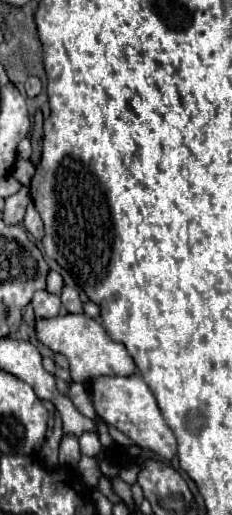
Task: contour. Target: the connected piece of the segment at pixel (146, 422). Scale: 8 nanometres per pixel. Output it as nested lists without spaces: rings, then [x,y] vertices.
[[[133,373],[127,377],[119,377],[119,375],[93,377],[91,379],[91,393],[93,393],[95,411],[105,423],[109,423],[111,427],[125,433],[139,447],[149,449],[163,459],[171,459],[175,455],[175,451],[177,451],[175,435],[167,427],[167,423],[163,421],[163,415],[157,407],[155,397],[139,373]]]

